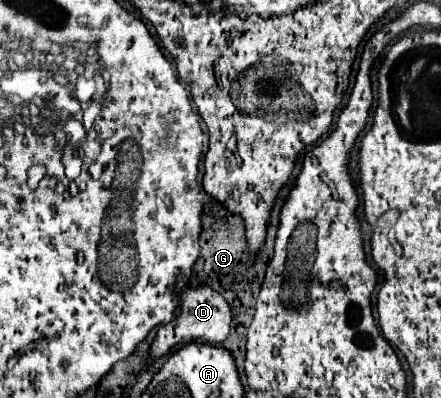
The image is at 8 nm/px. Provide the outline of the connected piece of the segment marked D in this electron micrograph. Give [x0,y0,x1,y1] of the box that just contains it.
[151,287,231,357]

